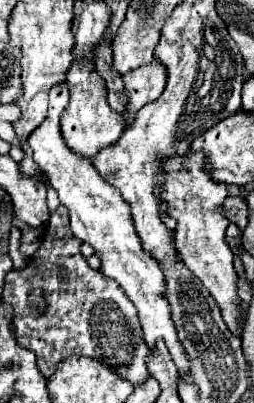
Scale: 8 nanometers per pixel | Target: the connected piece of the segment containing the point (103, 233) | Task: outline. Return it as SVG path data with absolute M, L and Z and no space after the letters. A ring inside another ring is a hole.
M66 82L52 88L48 116L28 136L28 144L32 148L34 162L46 174L50 186L58 192L60 202L68 208L70 228L76 234L76 238L80 242L90 244L96 250L94 254L102 262L100 272L106 278L112 278L114 282L118 282L118 286L126 292L126 296L136 306L146 344L154 348L156 340L164 340L172 354L172 360L178 366L180 380L192 384L194 380L192 380L192 370L190 370L190 358L178 340L176 326L172 320L170 302L164 298L164 292L166 292L164 274L160 270L160 264L142 248L140 236L136 234L136 230L132 226L130 206L124 202L124 198L120 198L120 194L112 186L108 186L108 182L98 174L98 170L90 162L84 162L84 158L76 158L76 154L72 154L72 150L68 150L68 146L60 134L60 116L62 116L64 108L68 106L68 100L70 100L70 92L68 92Z

